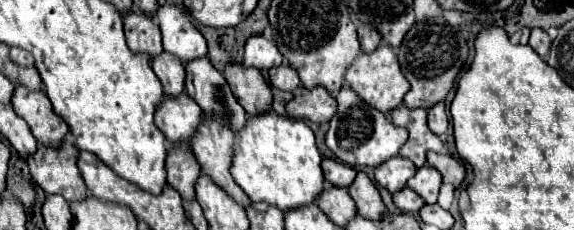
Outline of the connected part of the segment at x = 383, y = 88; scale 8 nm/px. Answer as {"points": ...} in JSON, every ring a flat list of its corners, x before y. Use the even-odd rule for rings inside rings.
{"points":[[379,45,379,49,375,49,373,53,359,53,357,59,353,61,353,65,347,69,345,81,351,85,353,91,357,91,357,95,363,101,367,101,369,105,373,105,375,109,379,109,383,113,389,113,391,109,401,105,405,93,409,91,409,81,401,73,397,55,393,53,391,45]]}

